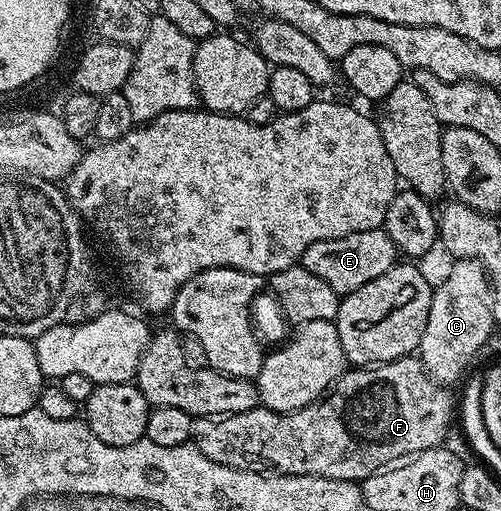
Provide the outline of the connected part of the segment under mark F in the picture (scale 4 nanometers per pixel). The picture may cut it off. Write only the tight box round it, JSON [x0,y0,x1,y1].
[192,357,455,481]

